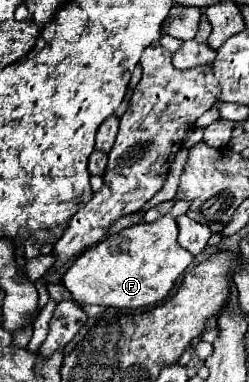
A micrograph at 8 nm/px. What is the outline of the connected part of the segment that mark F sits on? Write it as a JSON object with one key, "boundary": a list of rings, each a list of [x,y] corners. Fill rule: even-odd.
{"boundary":[[[167,214],[153,224],[139,222],[125,228],[81,254],[65,274],[65,288],[79,304],[113,308],[147,308],[159,304],[175,286],[175,280],[193,262],[193,256],[177,242],[177,224]]]}

